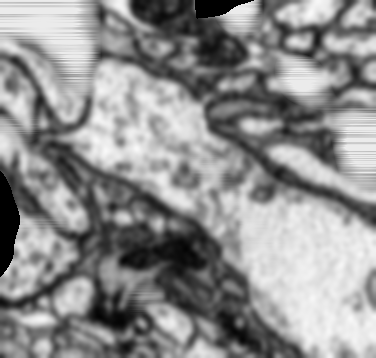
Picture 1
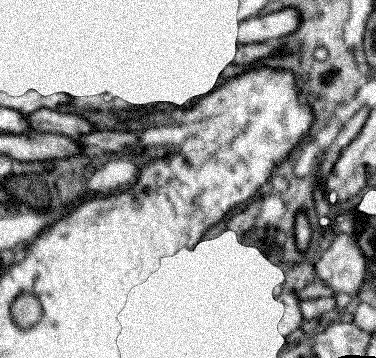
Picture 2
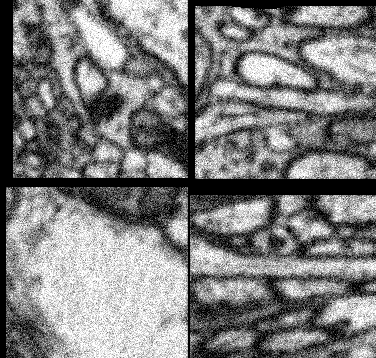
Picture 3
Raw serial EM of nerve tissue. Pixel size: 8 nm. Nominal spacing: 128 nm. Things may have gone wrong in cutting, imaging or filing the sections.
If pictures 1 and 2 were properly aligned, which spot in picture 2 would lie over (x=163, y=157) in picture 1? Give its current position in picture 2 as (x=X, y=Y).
(x=236, y=145)

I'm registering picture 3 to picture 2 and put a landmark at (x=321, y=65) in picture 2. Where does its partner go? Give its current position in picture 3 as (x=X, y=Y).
(x=246, y=124)

